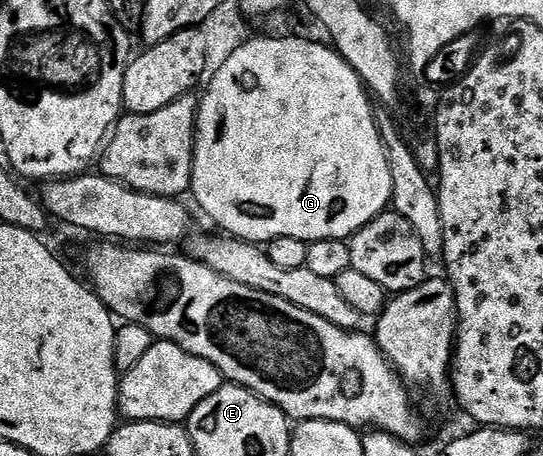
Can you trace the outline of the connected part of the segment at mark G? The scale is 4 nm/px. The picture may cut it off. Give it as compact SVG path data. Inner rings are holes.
M246 38L241 46L235 49L235 53L232 53L231 57L228 57L227 61L220 66L218 71L212 72L212 74L208 76L209 88L203 93L200 92L197 105L197 128L195 129L195 141L193 142L193 182L191 184L191 195L197 198L198 205L221 226L218 228L220 228L224 234L235 239L244 239L246 243L264 245L279 237L295 237L307 244L314 243L315 241L323 241L324 239L343 239L348 241L353 238L353 234L356 233L356 231L363 229L363 225L375 221L375 217L382 215L393 202L393 198L391 197L391 169L387 166L387 153L383 149L383 141L379 137L379 129L375 125L375 107L371 102L371 96L362 85L361 78L357 76L355 69L351 69L351 65L347 65L347 61L343 61L341 54L339 54L338 51L334 51L332 46L326 45L324 42L322 42L323 44L312 43L309 39L269 38L273 39Z

